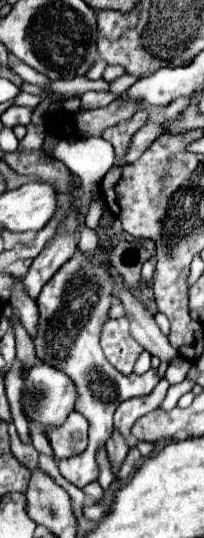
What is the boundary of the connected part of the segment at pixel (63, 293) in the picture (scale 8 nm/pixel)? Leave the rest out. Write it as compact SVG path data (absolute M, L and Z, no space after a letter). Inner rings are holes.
M102 239L98 241L96 249L92 251L92 255L86 255L86 253L78 253L78 257L72 257L68 259L58 271L56 275L42 287L36 303L38 303L38 331L36 331L36 337L34 337L34 347L36 347L36 357L46 363L46 365L52 365L56 369L60 369L62 373L66 373L76 389L78 389L78 399L76 399L76 411L82 413L88 423L90 423L90 441L88 441L88 447L84 453L76 455L76 457L70 457L70 459L62 459L58 463L60 467L60 473L62 477L66 477L70 483L74 483L76 487L84 487L92 481L98 479L98 463L96 463L96 449L100 445L104 445L112 433L112 413L116 411L118 407L118 401L126 401L128 397L138 397L138 389L154 389L156 383L160 381L158 379L158 373L156 369L144 373L144 375L122 375L118 369L114 369L108 359L104 357L102 349L100 349L100 331L104 327L104 323L108 321L108 307L104 307L104 303L110 303L110 277L108 277L108 261L106 261L106 249L108 249L108 241ZM74 319L88 319L84 325L80 325L78 329L74 327Z

